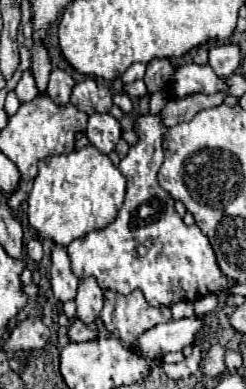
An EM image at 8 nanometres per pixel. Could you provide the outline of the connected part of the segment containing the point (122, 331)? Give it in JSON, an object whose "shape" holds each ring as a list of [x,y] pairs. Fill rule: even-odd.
{"shape":[[[140,289],[130,295],[104,291],[104,309],[100,313],[104,327],[120,337],[120,341],[132,349],[136,337],[158,323],[172,319],[168,307],[152,307],[146,303]]]}

